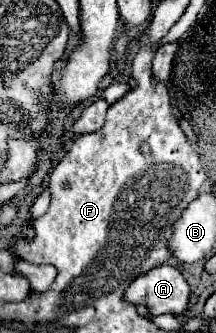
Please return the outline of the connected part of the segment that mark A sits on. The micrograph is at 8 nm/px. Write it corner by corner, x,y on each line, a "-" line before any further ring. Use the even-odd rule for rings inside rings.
160,264
146,274
140,274
124,292
124,300
138,306
146,306
154,316
176,314
180,316
188,308
190,286
170,264

